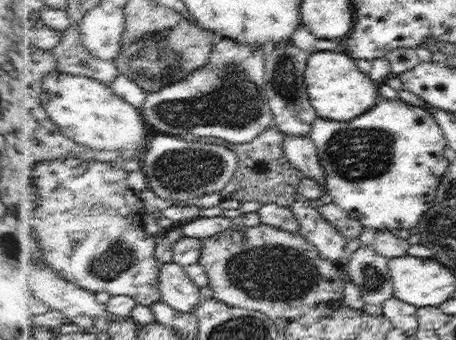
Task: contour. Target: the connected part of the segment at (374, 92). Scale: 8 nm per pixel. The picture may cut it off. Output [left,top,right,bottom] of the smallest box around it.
[307,51,382,122]

